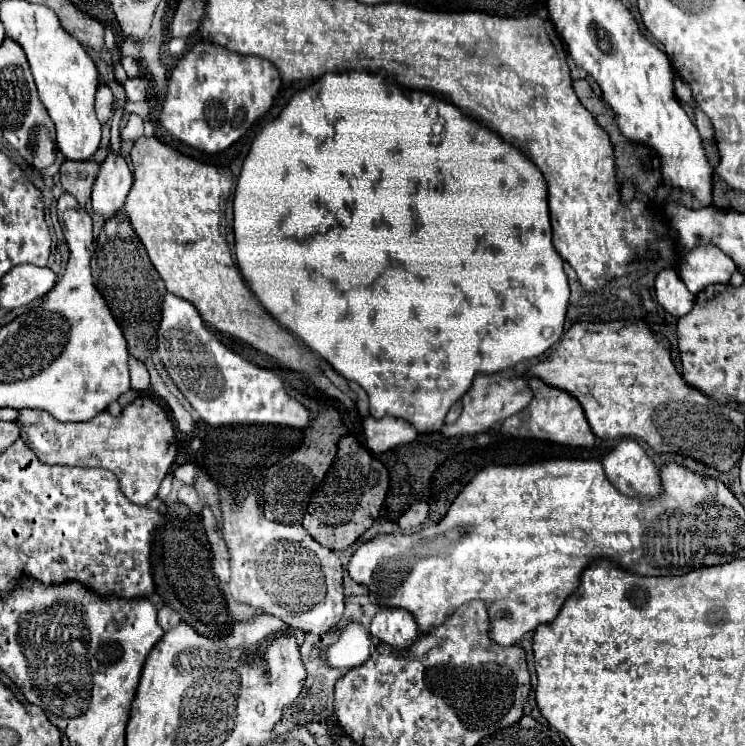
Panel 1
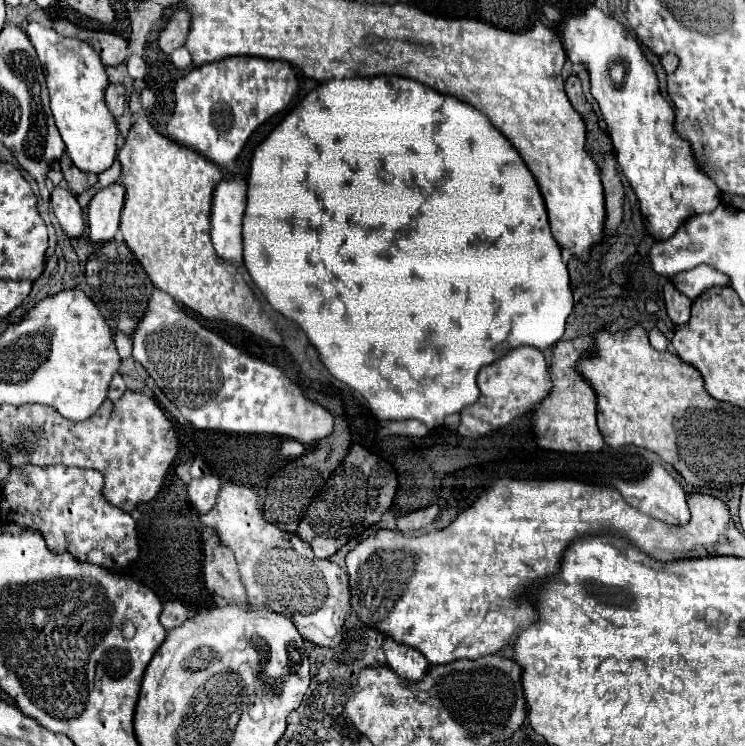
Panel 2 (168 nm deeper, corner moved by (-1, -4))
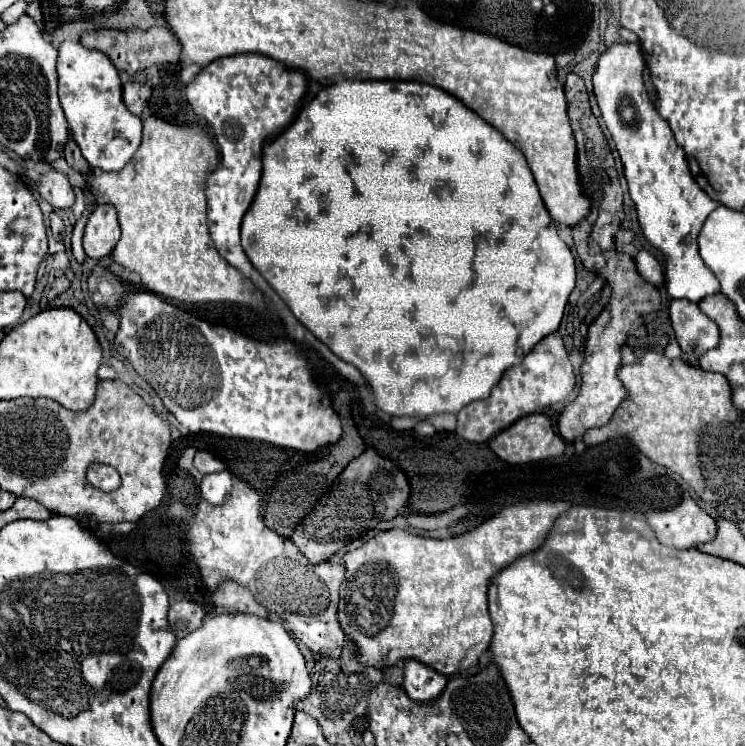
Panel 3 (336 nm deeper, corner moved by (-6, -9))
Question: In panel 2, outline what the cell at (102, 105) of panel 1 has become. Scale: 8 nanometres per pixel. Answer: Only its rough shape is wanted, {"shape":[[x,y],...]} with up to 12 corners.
{"shape":[[124,86],[106,88],[106,106],[114,120],[126,110]]}

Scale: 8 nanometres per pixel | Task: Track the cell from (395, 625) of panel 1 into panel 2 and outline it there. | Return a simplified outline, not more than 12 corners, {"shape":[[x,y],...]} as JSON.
{"shape":[[384,638],[390,668],[406,680],[422,680],[426,658]]}

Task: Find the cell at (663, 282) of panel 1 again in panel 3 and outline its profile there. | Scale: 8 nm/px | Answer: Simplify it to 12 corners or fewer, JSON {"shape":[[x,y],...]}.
{"shape":[[673,299],[669,307],[683,361],[719,345],[719,327],[697,303]]}

